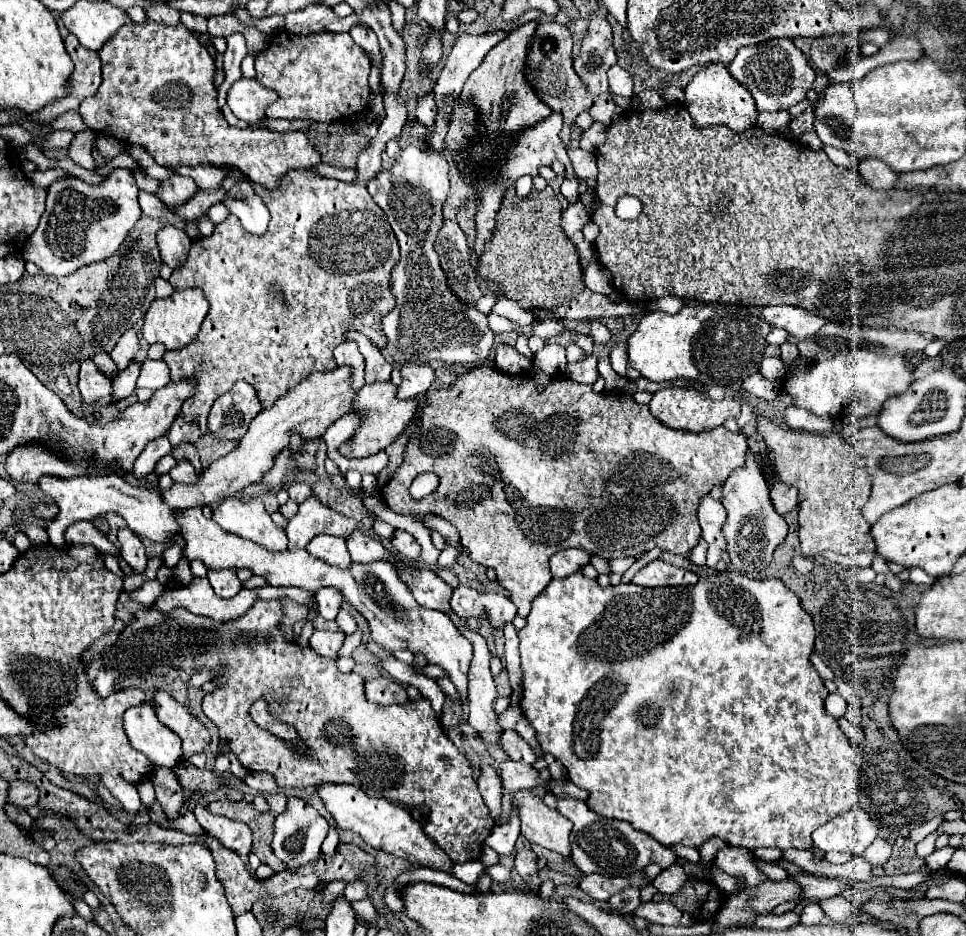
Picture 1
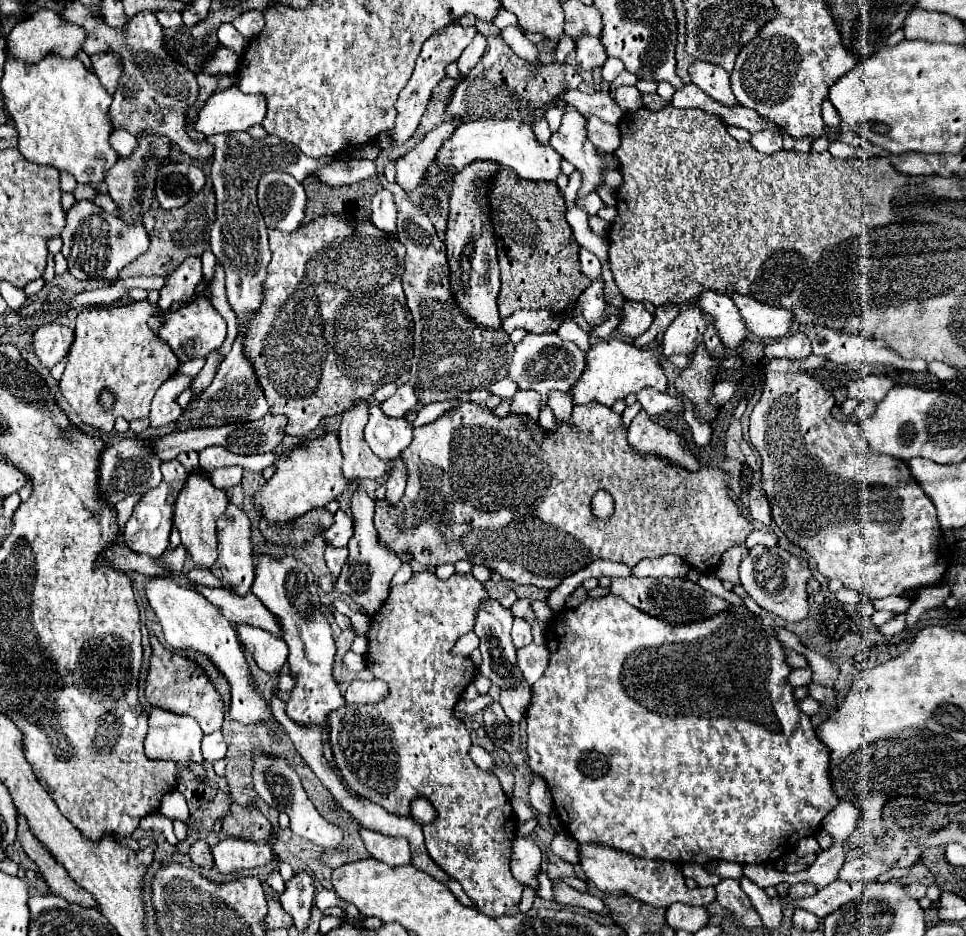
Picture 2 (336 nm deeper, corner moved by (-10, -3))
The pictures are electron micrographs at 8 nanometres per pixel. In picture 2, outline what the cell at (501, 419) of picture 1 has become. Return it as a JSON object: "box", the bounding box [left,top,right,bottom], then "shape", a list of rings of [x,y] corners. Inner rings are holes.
{"box":[374,401,754,589],"shape":[[[462,401],[458,407],[454,407],[452,411],[446,411],[440,419],[436,419],[436,421],[432,421],[432,423],[428,423],[428,425],[422,425],[422,427],[416,427],[414,429],[414,439],[412,439],[412,443],[400,453],[400,459],[404,459],[404,465],[406,465],[406,471],[408,471],[408,485],[406,485],[406,491],[404,491],[404,497],[400,499],[400,503],[396,505],[396,507],[388,507],[384,501],[380,501],[378,505],[376,505],[376,513],[374,513],[374,525],[376,525],[376,529],[378,529],[378,537],[380,537],[380,543],[382,545],[386,545],[386,547],[390,547],[394,553],[402,553],[404,549],[408,549],[408,551],[412,551],[412,557],[420,563],[420,565],[424,565],[424,567],[436,567],[436,565],[440,565],[440,563],[456,563],[456,561],[460,561],[460,559],[466,559],[466,561],[470,561],[470,563],[478,563],[478,565],[484,565],[484,567],[488,567],[490,571],[496,571],[496,573],[500,573],[504,579],[510,579],[510,581],[514,581],[514,583],[518,583],[518,585],[536,585],[536,587],[540,587],[540,589],[554,589],[554,587],[558,587],[560,585],[560,581],[564,579],[564,577],[568,577],[568,575],[572,575],[572,573],[576,573],[576,571],[580,571],[582,567],[586,567],[590,561],[596,561],[596,559],[608,559],[608,561],[620,561],[620,563],[626,563],[628,567],[634,567],[640,559],[652,559],[652,557],[660,557],[660,555],[666,555],[666,553],[672,553],[672,555],[678,555],[680,559],[684,559],[690,567],[694,567],[694,569],[698,569],[698,571],[702,571],[702,573],[710,573],[710,571],[714,571],[716,569],[716,565],[718,565],[718,561],[720,561],[720,557],[722,557],[722,553],[724,551],[728,551],[732,545],[736,545],[736,543],[744,543],[746,541],[746,537],[754,531],[754,525],[744,517],[744,511],[730,499],[730,475],[726,473],[726,471],[722,471],[722,469],[718,469],[718,467],[704,467],[704,469],[698,469],[698,471],[684,471],[682,467],[676,467],[674,463],[668,463],[668,459],[656,459],[656,455],[650,455],[650,457],[646,457],[646,455],[640,455],[640,451],[636,451],[630,443],[628,443],[628,427],[622,423],[622,415],[620,413],[614,413],[610,407],[604,407],[604,405],[598,405],[598,407],[574,407],[572,409],[572,417],[570,417],[570,421],[568,423],[564,423],[564,421],[556,421],[556,429],[554,431],[546,431],[544,427],[540,427],[538,423],[534,423],[534,421],[528,421],[528,417],[526,415],[508,415],[508,417],[496,417],[494,415],[494,411],[492,409],[488,409],[488,407],[482,407],[482,405],[478,405],[478,403],[474,403],[474,401]],[[598,489],[606,489],[612,497],[614,497],[614,515],[606,521],[606,523],[600,523],[598,519],[594,519],[592,517],[592,511],[590,511],[590,497],[598,491]]]}

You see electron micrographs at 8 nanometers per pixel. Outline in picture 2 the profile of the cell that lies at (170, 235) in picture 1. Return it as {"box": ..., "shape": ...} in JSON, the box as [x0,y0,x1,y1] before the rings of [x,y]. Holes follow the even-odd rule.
{"box":[148,257,202,332],"shape":[[[188,257],[182,261],[182,265],[168,275],[168,283],[164,291],[160,291],[157,305],[159,315],[150,317],[148,324],[153,332],[158,332],[163,318],[167,315],[174,301],[190,301],[194,295],[196,285],[202,281],[202,263],[198,257]]]}

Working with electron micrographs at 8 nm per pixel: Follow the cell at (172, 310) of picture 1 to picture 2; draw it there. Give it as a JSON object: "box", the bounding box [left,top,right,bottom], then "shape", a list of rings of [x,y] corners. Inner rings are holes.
{"box":[158,295,226,361],"shape":[[[198,295],[192,301],[184,303],[178,311],[170,311],[166,315],[166,321],[164,321],[158,337],[172,347],[174,355],[180,361],[192,361],[192,359],[198,359],[198,357],[206,357],[212,349],[218,349],[224,343],[224,339],[226,339],[226,321],[212,307],[208,297]]]}

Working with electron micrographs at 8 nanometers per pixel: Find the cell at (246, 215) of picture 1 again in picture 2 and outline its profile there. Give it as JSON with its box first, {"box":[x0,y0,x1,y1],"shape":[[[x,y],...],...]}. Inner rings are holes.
{"box":[258,171,306,233],"shape":[[[270,171],[260,177],[258,207],[264,215],[266,227],[292,233],[302,225],[306,193],[292,175]]]}

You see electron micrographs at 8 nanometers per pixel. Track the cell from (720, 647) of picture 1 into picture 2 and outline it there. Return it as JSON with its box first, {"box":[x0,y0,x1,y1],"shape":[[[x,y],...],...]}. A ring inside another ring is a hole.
{"box":[526,595,840,865],"shape":[[[604,595],[604,597],[598,597],[598,599],[590,597],[580,607],[568,609],[568,615],[564,615],[564,619],[554,619],[550,623],[550,627],[546,631],[546,645],[550,649],[550,663],[548,663],[544,675],[532,685],[532,701],[526,709],[526,725],[528,725],[528,729],[526,729],[528,731],[526,753],[528,753],[530,767],[536,773],[540,773],[542,779],[548,783],[552,799],[554,799],[556,813],[558,813],[560,821],[564,823],[564,827],[568,829],[568,833],[576,841],[580,841],[580,843],[588,843],[588,841],[604,843],[604,845],[610,845],[614,849],[620,849],[620,851],[626,851],[626,853],[634,853],[634,855],[644,857],[644,859],[660,859],[660,861],[670,861],[670,863],[700,863],[700,865],[704,865],[704,861],[712,861],[712,859],[716,859],[716,861],[726,859],[726,861],[740,863],[740,865],[768,863],[768,861],[776,861],[776,859],[792,853],[800,839],[816,835],[816,831],[822,825],[822,819],[840,803],[840,799],[836,799],[836,793],[832,791],[832,779],[828,777],[828,747],[824,747],[824,743],[820,743],[820,739],[816,735],[816,727],[812,725],[812,719],[798,709],[798,701],[794,697],[794,687],[788,683],[788,675],[792,673],[792,667],[788,667],[788,663],[786,663],[786,649],[778,641],[776,631],[772,627],[768,627],[762,617],[758,617],[756,613],[746,609],[744,605],[732,605],[728,611],[720,611],[720,613],[708,617],[708,619],[700,619],[696,623],[682,623],[680,625],[680,623],[664,623],[664,619],[656,619],[654,615],[644,615],[644,611],[632,607],[630,603],[624,603],[624,599],[616,599],[616,595]]]}

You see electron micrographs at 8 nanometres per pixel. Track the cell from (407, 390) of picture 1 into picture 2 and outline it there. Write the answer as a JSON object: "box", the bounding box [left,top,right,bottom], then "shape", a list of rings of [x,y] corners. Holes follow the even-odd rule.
{"box":[380,383,418,417],"shape":[[[404,383],[398,387],[398,391],[386,399],[380,409],[390,415],[390,417],[404,417],[406,413],[410,413],[414,407],[418,405],[418,395],[416,389],[410,383]]]}

